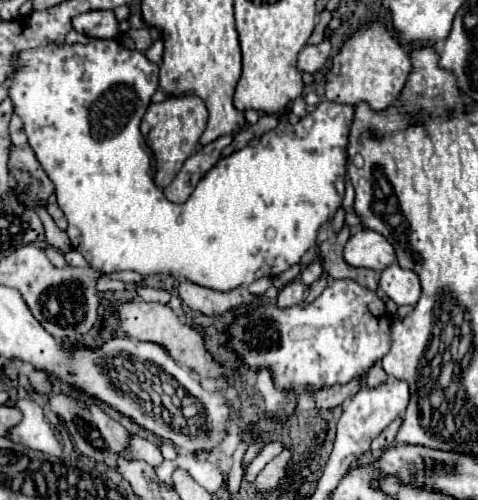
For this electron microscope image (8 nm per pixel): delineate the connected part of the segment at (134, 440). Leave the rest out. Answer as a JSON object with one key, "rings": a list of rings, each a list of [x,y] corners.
{"rings":[[[129,435],[129,445],[127,445],[127,455],[125,459],[135,459],[135,461],[145,461],[153,467],[157,467],[163,457],[159,453],[159,449],[145,437],[139,435]]]}

